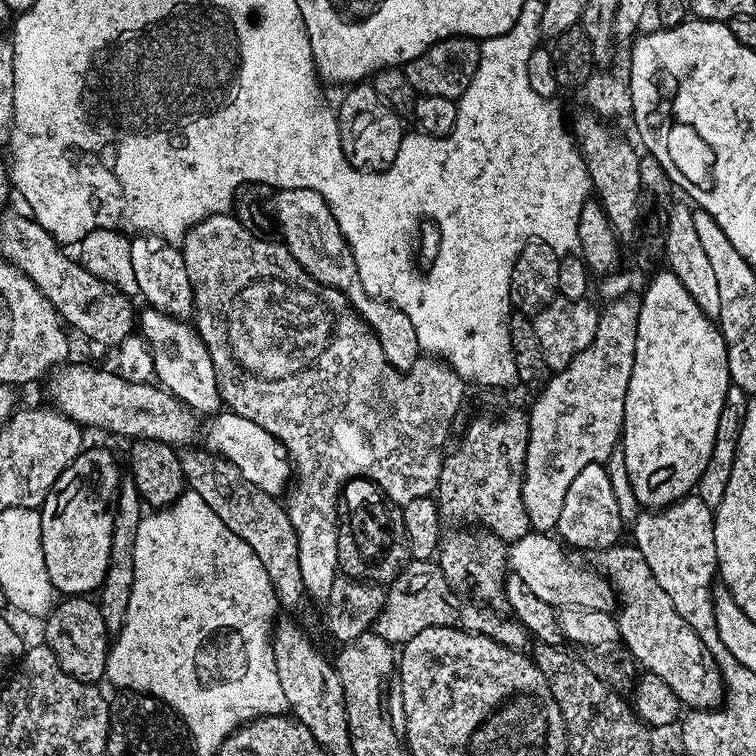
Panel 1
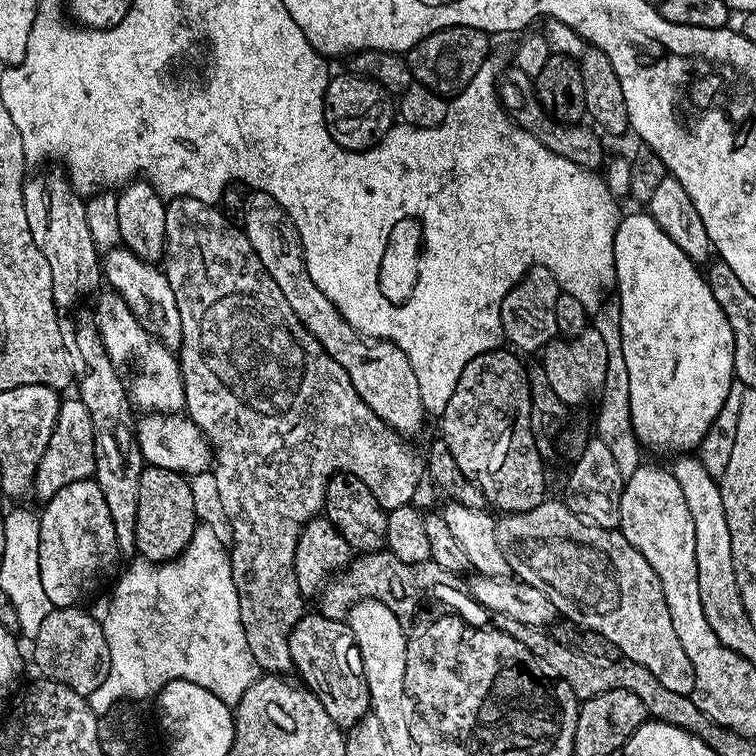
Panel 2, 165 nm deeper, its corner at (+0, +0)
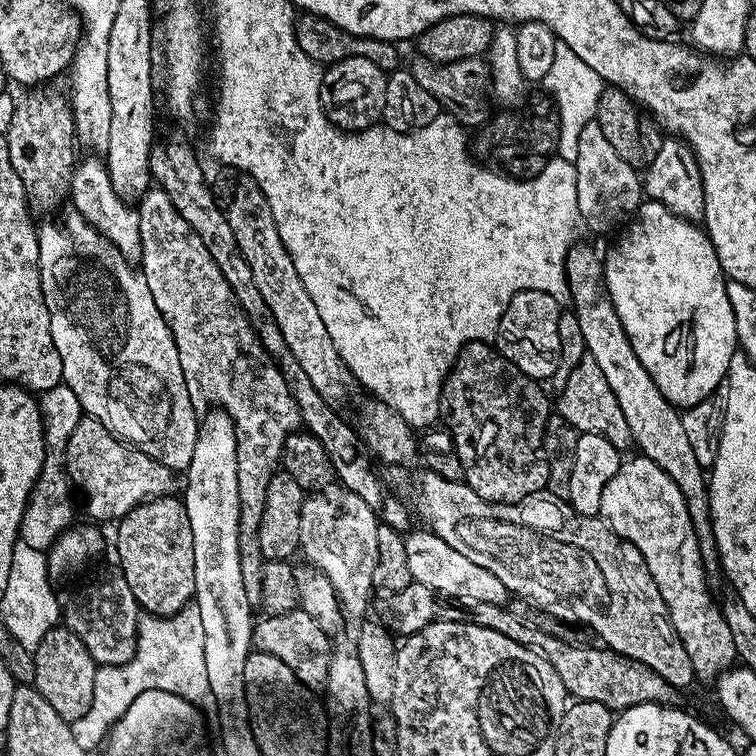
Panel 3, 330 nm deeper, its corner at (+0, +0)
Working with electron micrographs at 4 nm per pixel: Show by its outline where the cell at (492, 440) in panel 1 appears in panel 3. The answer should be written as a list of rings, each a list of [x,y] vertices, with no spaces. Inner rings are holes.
[[[475,340],[456,355],[440,395],[443,423],[452,433],[454,451],[464,468],[463,483],[492,504],[518,504],[528,496],[543,493],[548,486],[548,457],[544,450],[544,428],[550,409],[541,385],[531,380],[491,343]]]

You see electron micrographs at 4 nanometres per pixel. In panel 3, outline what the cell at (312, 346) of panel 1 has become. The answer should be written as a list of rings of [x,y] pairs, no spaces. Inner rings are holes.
[[[152,186],[139,197],[138,211],[142,242],[142,254],[138,264],[142,269],[144,280],[150,286],[150,294],[154,294],[154,306],[158,306],[166,326],[172,331],[174,346],[178,346],[178,362],[182,362],[186,386],[192,396],[192,405],[200,410],[205,407],[203,404],[207,400],[217,400],[220,403],[217,405],[228,412],[234,422],[238,450],[242,582],[246,586],[248,599],[256,602],[259,601],[262,590],[262,570],[265,561],[256,532],[260,529],[268,484],[282,460],[282,449],[288,437],[301,427],[300,411],[296,409],[296,398],[292,395],[289,381],[266,355],[260,337],[256,335],[244,311],[232,297],[232,290],[226,278],[218,270],[214,258],[210,258],[210,250],[206,250],[202,238],[194,234],[190,222],[186,222],[186,218],[182,218],[178,210],[174,210],[174,202],[170,202],[168,195],[159,186]]]

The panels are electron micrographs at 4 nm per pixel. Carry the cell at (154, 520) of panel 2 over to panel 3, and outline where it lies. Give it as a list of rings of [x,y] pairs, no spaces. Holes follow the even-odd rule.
[[[175,495],[154,496],[130,510],[115,525],[116,556],[118,567],[134,592],[139,607],[153,616],[172,616],[178,610],[189,607],[195,597],[194,586],[194,534],[190,531],[190,518],[186,518],[183,499]]]

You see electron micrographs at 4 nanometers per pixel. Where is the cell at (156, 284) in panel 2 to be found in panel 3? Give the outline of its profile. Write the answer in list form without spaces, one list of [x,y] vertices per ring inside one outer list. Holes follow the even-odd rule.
[[[84,160],[72,169],[70,181],[70,200],[75,215],[80,216],[102,233],[111,244],[114,245],[130,262],[139,261],[142,254],[142,242],[140,241],[140,213],[135,207],[130,206],[129,201],[118,195],[110,182],[107,163],[100,160]]]

